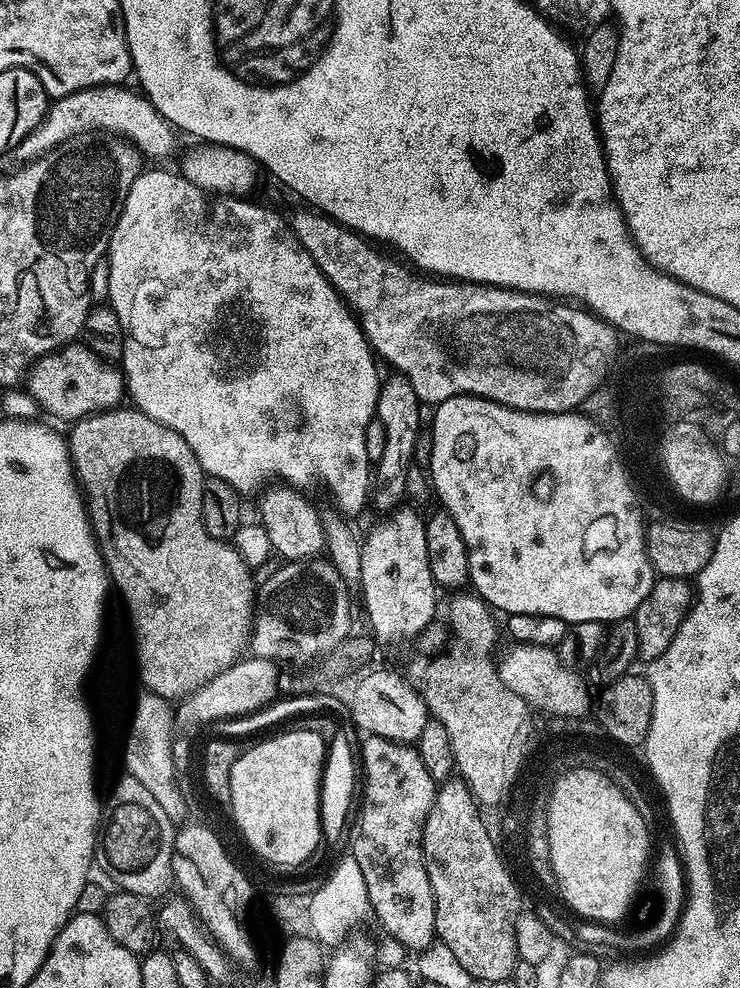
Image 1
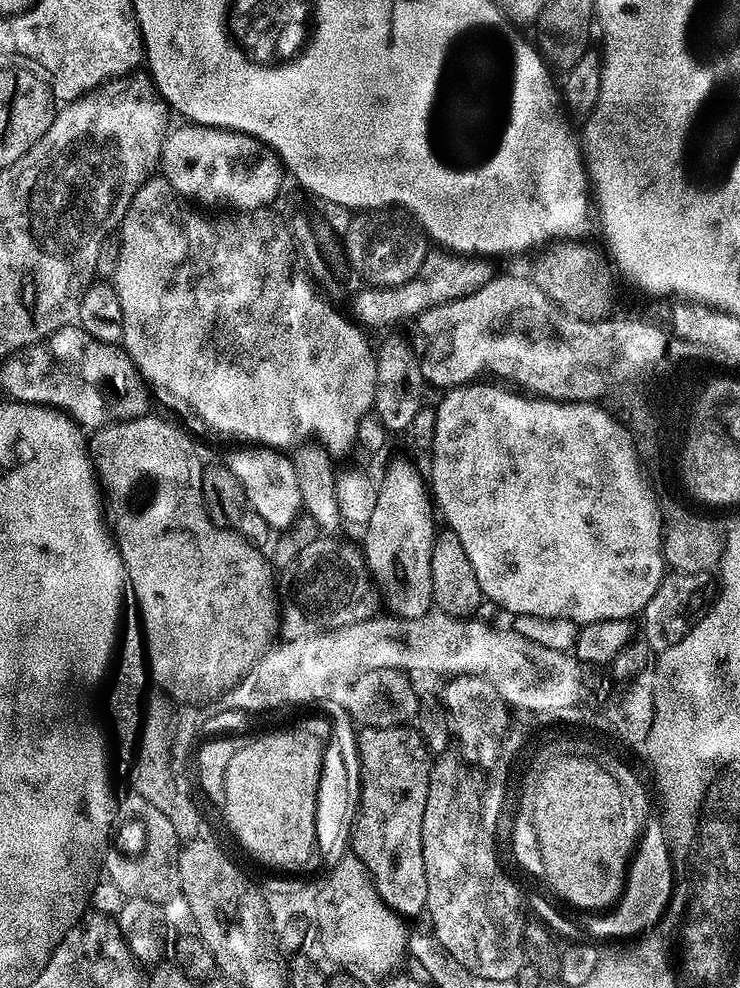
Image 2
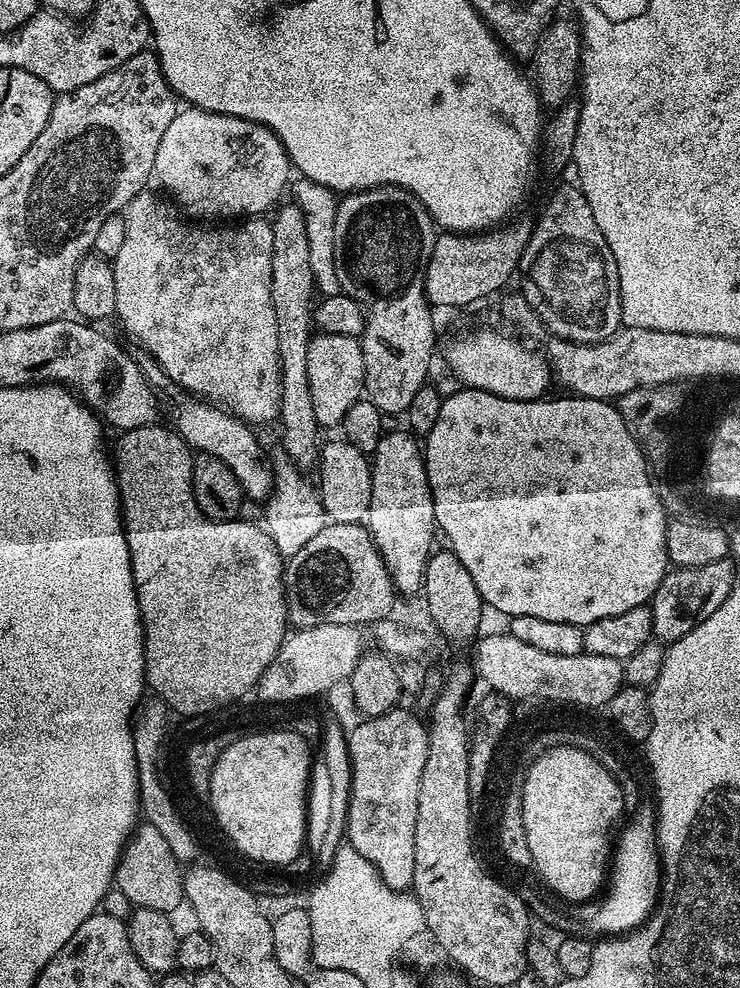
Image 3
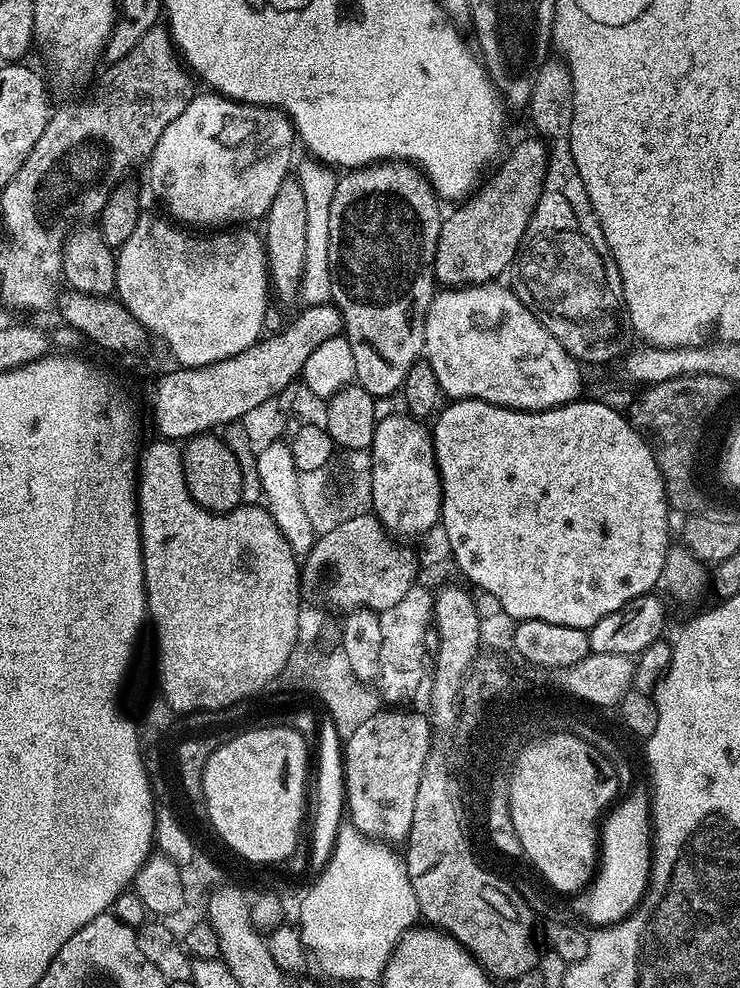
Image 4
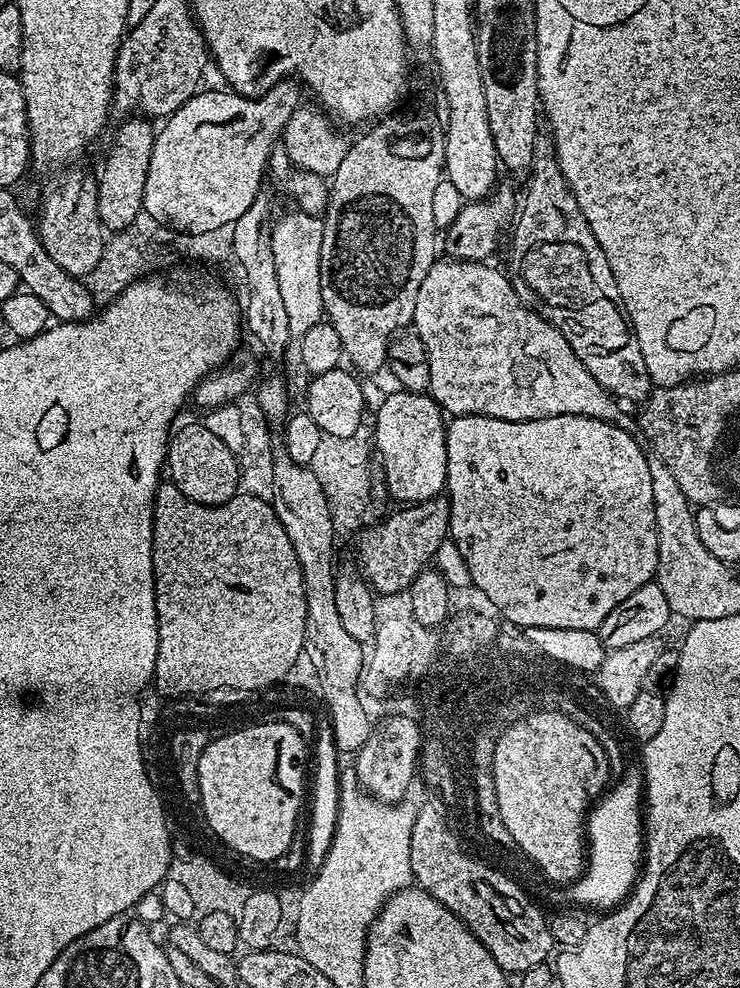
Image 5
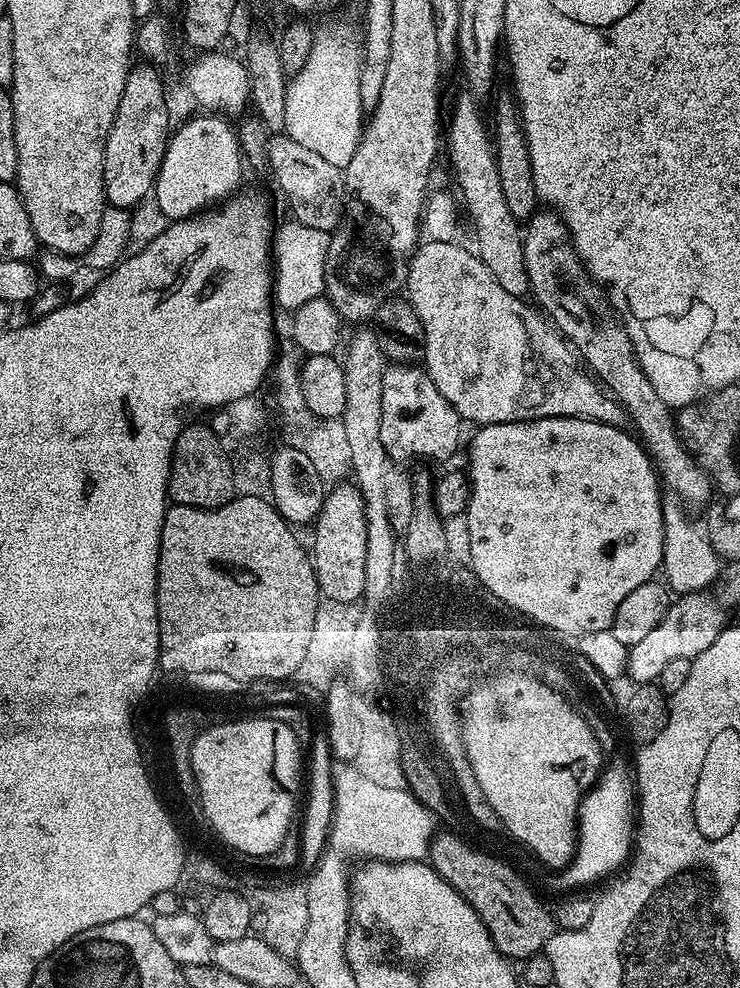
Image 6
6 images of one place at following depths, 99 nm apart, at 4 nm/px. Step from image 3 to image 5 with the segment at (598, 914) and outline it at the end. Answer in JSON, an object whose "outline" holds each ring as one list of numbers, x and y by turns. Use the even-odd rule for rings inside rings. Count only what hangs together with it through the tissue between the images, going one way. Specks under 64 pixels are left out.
{"outline":[[629,765,625,767,615,784,592,806,586,821,588,847,586,875,576,888,563,887,559,892,566,906,592,906,599,910,611,910,623,903,629,895,643,865,643,843,646,830,644,817,643,771]]}

